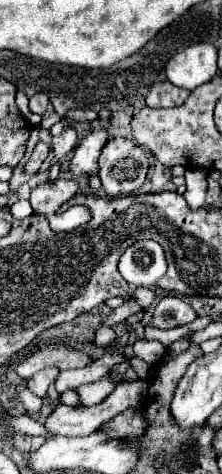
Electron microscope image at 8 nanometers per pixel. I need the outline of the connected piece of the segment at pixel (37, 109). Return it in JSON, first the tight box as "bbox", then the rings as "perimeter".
{"bbox":[30,92,48,116],"perimeter":[[[38,92],[38,94],[34,94],[34,96],[30,98],[30,112],[42,116],[42,114],[46,112],[46,106],[48,106],[48,96],[46,96],[46,94]]]}

